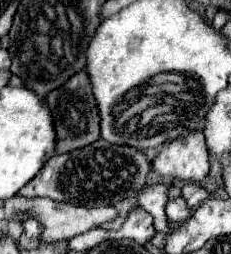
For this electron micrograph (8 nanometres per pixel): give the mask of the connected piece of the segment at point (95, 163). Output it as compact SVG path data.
M99 139L83 149L75 149L71 153L53 155L39 175L19 191L23 197L49 197L55 201L83 205L83 207L99 207L99 205L113 205L121 199L135 197L147 183L149 161L147 157L131 147L111 145Z

